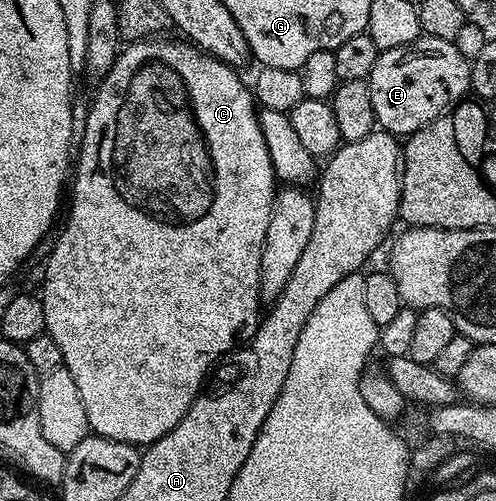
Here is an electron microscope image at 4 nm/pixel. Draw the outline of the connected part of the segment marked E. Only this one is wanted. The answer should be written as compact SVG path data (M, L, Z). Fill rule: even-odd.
M421 36L402 48L380 51L366 81L377 127L390 134L407 136L430 124L450 104L458 102L460 96L469 93L472 68L469 59L458 52L455 41Z

